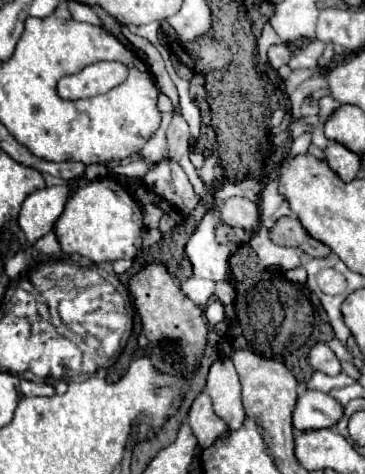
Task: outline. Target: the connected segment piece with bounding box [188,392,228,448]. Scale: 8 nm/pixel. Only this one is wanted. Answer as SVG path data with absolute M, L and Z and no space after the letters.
M206 392L198 394L198 398L194 400L190 412L188 412L188 422L198 438L198 444L202 448L206 448L208 444L214 444L216 442L216 436L228 432L228 430L218 430L220 426L220 418L214 414L212 410L212 400Z

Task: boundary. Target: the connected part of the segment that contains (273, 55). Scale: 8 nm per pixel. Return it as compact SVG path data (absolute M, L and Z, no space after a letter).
M280 44L280 46L272 46L270 50L268 50L268 60L270 60L270 64L274 66L274 68L282 68L282 66L286 66L288 62L290 62L290 50L284 46L284 44Z

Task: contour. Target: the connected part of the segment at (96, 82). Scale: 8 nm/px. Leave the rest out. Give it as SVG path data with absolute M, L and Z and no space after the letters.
M94 62L78 74L64 76L56 88L64 100L78 100L104 94L122 84L126 76L128 76L126 66L106 66L106 62Z

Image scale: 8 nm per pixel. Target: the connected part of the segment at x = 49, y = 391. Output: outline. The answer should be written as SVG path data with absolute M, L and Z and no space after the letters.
M20 380L18 389L24 396L54 396L54 386L38 384L30 380Z

